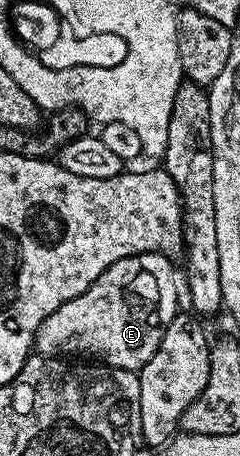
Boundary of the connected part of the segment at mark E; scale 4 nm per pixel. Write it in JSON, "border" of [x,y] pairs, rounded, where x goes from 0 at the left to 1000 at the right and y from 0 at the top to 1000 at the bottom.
{"border":[[[567,557],[542,566],[496,570],[413,605],[313,658],[279,658],[154,721],[146,752],[150,774],[192,781],[338,781],[375,776],[375,787],[417,789],[433,800],[475,803],[500,811],[583,814],[592,803],[646,781],[663,754],[679,746],[679,728],[696,711],[746,686],[733,658],[733,618],[742,603],[721,601],[721,583],[700,564],[679,557]]]}

